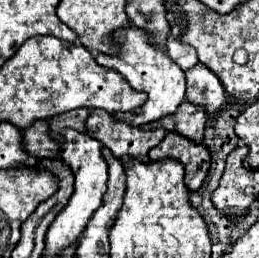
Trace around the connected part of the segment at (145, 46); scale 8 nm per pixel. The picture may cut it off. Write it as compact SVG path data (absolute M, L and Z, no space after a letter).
M127 27L127 29L119 29L115 33L115 39L121 43L121 51L119 55L97 55L97 63L113 69L117 73L121 73L121 77L125 77L125 81L131 87L139 87L141 91L145 91L149 95L149 99L145 101L143 107L139 107L137 113L131 115L131 119L125 119L125 113L117 113L115 117L119 121L125 121L129 125L145 125L157 119L163 119L165 115L175 113L175 109L185 101L185 73L179 69L179 65L175 61L171 61L171 57L159 49L155 49L149 41L147 41L147 33L143 33L141 29L135 27Z

